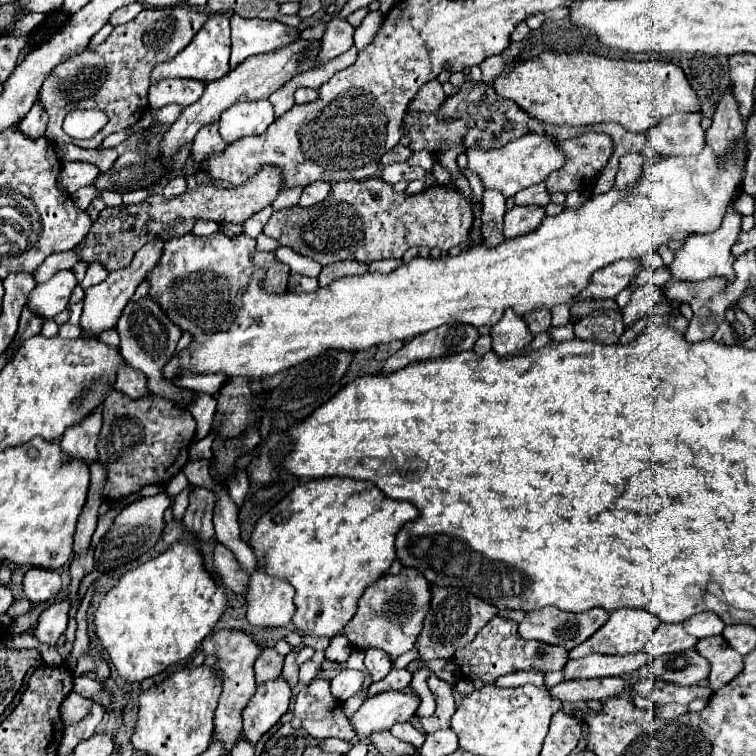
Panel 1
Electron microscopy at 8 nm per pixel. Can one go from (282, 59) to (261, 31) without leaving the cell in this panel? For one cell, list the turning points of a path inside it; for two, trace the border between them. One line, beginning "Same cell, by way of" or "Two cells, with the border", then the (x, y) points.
Two cells, with the border (230, 71), (236, 70), (237, 66), (242, 65), (250, 57), (276, 52), (296, 42), (300, 37)

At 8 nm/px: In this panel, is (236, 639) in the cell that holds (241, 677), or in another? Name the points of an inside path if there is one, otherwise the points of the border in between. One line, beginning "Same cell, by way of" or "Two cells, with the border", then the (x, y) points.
Same cell, by way of (244, 668), (243, 646)

